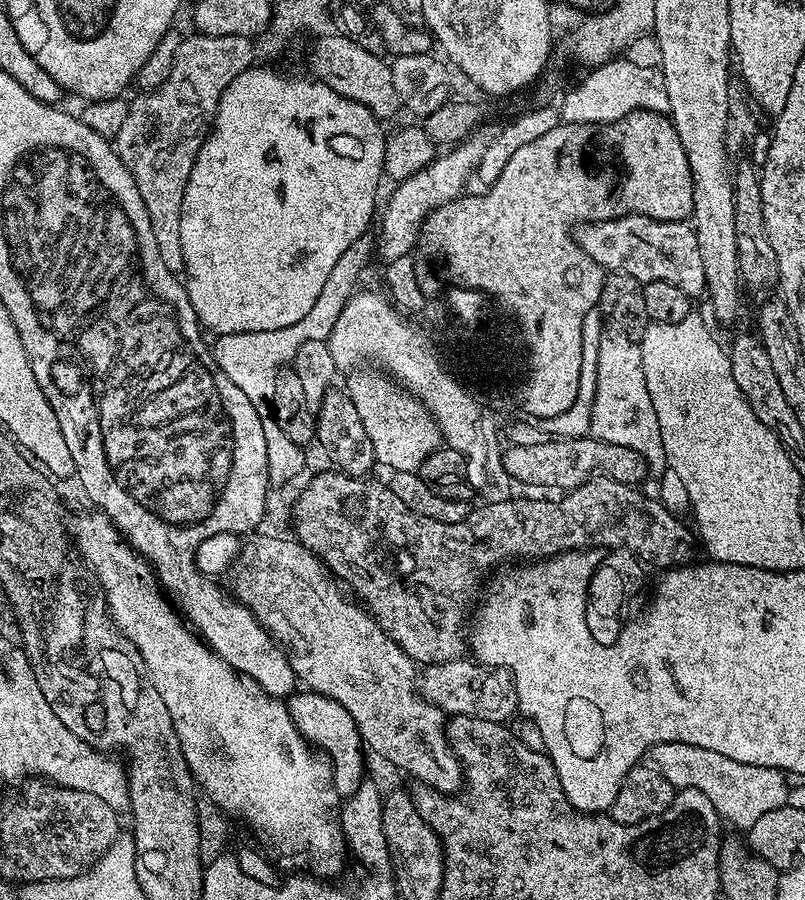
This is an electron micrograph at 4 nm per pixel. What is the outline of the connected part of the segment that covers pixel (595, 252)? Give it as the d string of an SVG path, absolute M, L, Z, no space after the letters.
M616 216L613 220L600 220L596 224L586 224L579 229L578 239L584 251L598 262L598 266L609 273L630 274L630 278L646 285L650 282L670 282L682 290L682 294L693 298L703 297L706 289L706 274L702 270L702 257L698 251L698 238L691 223L682 220L655 220L645 216Z

